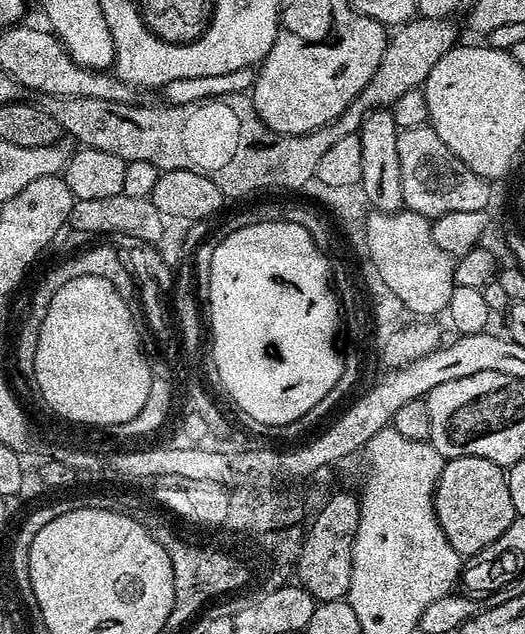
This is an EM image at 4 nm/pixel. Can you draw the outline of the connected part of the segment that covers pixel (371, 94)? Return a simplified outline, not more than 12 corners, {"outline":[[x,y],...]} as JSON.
{"outline":[[414,16],[326,126],[280,134],[249,94],[186,106],[46,97],[82,147],[197,170],[226,199],[316,179],[371,110],[458,45]]}

